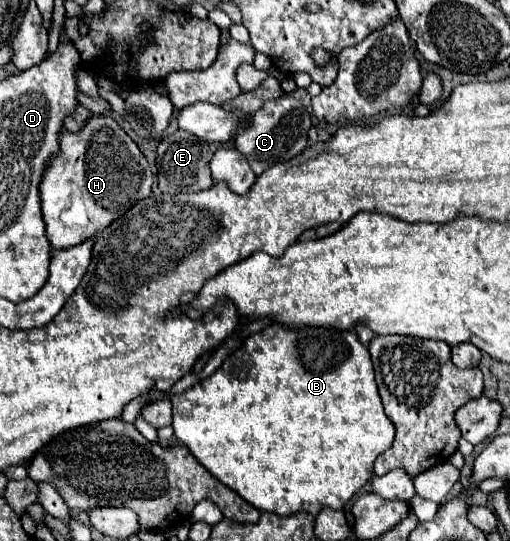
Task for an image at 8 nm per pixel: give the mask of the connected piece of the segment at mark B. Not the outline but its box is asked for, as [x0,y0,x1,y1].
[172,325,394,515]

